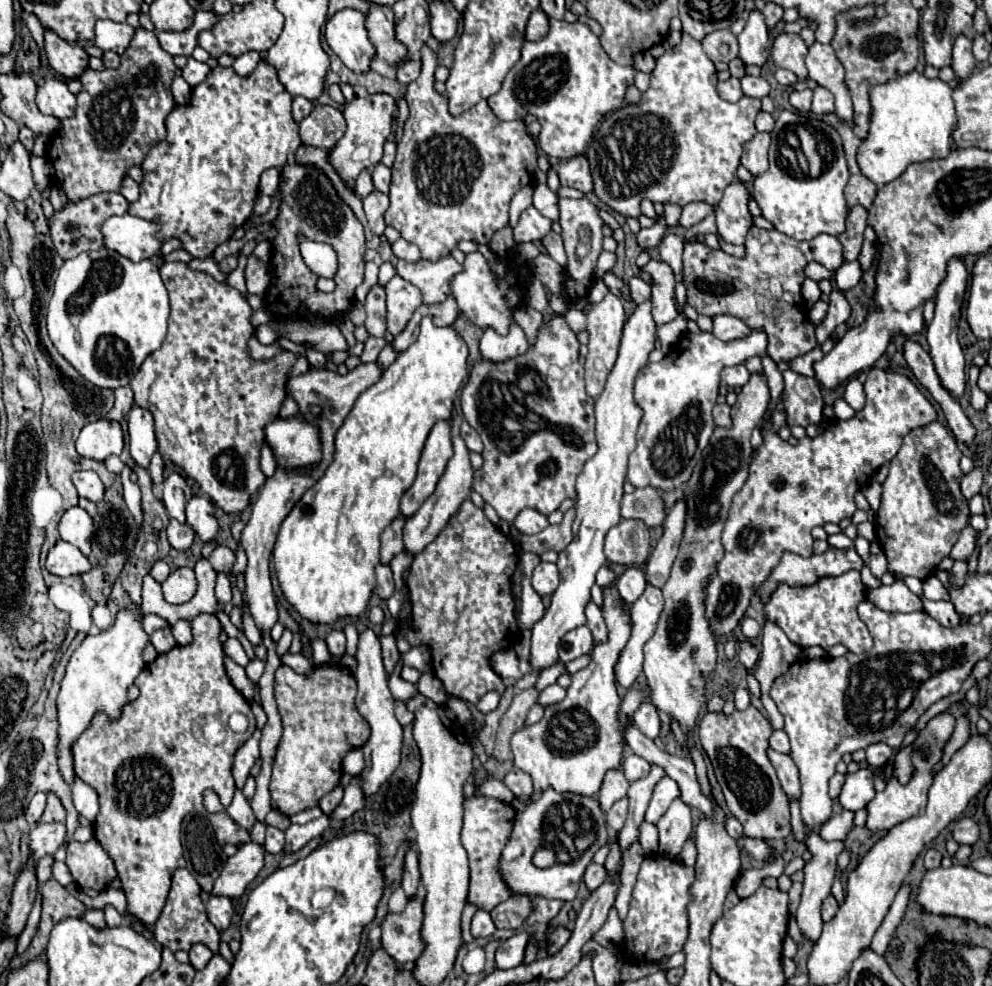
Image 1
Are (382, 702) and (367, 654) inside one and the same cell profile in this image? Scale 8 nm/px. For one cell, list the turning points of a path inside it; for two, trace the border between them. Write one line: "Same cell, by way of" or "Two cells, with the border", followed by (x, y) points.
Same cell, by way of (377, 675)

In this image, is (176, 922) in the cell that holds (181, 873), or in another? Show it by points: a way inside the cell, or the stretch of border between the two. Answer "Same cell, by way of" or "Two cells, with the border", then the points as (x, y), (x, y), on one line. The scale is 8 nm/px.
Same cell, by way of (181, 891)

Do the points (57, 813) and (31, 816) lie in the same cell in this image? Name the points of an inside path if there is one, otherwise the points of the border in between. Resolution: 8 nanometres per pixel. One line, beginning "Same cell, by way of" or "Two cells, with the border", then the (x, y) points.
Two cells, with the border (41, 821), (42, 814), (44, 813), (47, 804), (47, 794)

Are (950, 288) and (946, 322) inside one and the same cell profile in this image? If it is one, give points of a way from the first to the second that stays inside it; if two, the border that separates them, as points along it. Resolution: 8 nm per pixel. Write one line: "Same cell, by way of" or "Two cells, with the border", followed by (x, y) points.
Same cell, by way of (946, 305)

